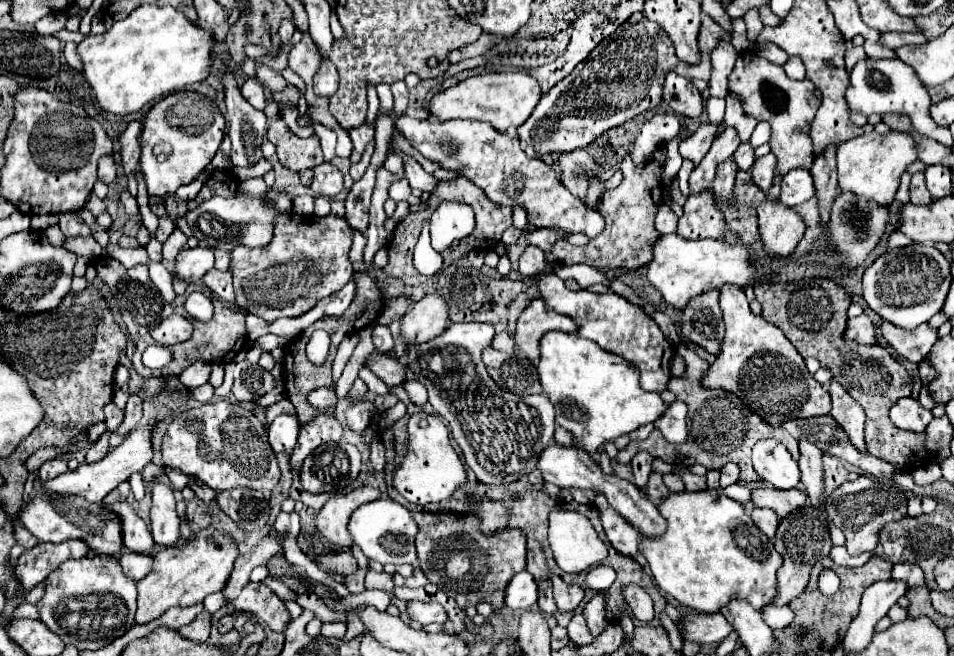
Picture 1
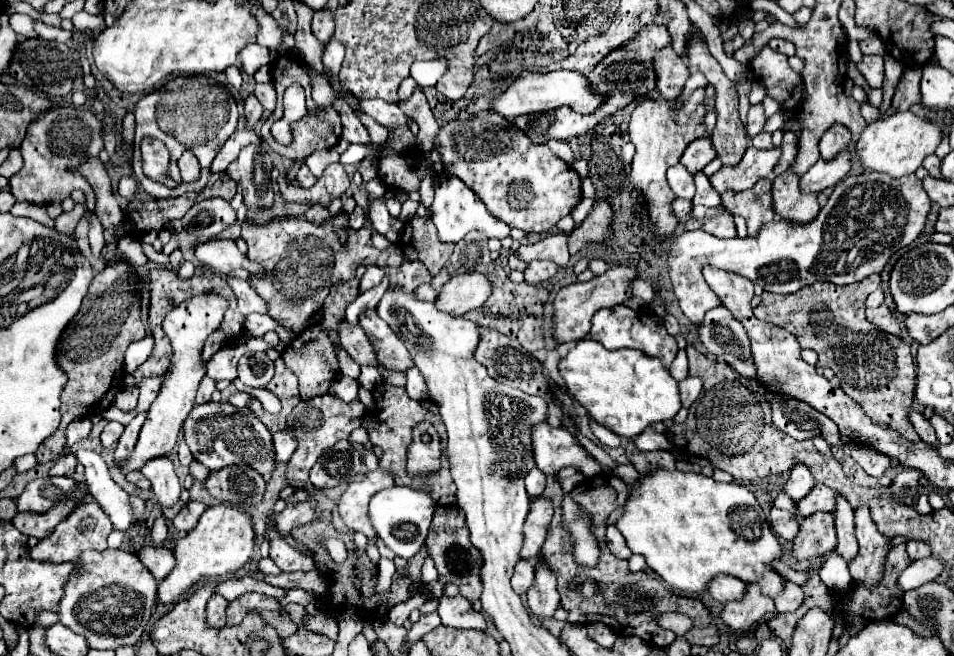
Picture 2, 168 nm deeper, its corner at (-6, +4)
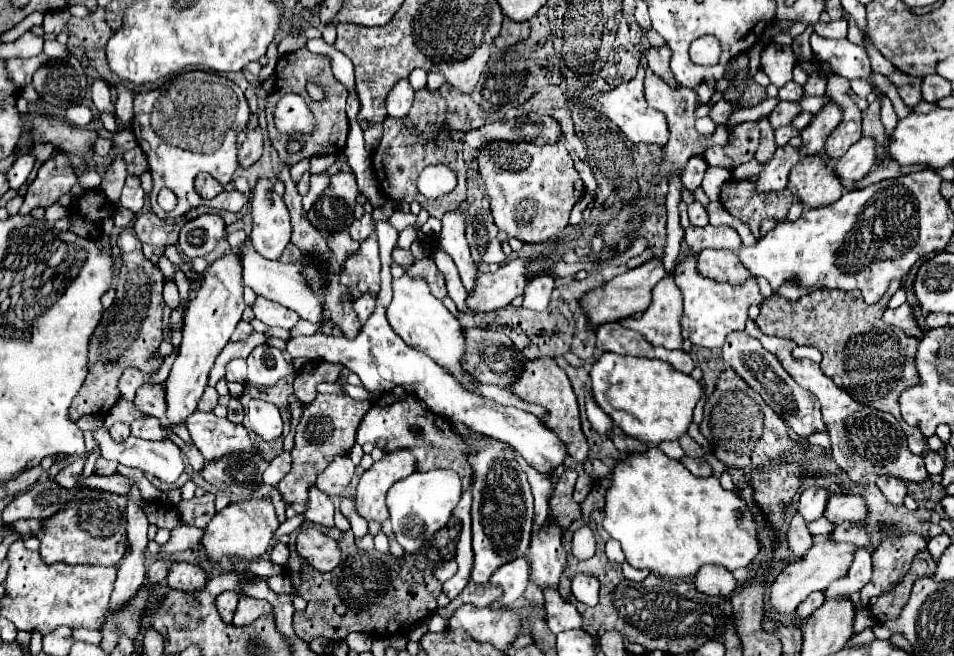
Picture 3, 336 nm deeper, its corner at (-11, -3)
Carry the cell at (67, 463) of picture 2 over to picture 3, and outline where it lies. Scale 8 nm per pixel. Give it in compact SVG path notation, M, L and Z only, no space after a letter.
M78 458L74 460L72 464L64 466L58 476L56 476L56 482L66 488L66 490L72 490L76 484L78 484L78 478L82 476L82 468L84 468L84 458Z

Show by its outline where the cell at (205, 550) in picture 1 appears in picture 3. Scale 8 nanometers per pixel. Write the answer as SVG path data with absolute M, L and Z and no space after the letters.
M250 498L250 500L242 500L242 502L232 502L230 506L220 510L210 520L210 524L204 530L202 544L212 562L220 562L226 556L230 556L230 558L236 556L236 560L240 560L240 562L250 562L250 560L260 558L268 550L268 544L278 526L280 526L280 522L278 522L272 500Z

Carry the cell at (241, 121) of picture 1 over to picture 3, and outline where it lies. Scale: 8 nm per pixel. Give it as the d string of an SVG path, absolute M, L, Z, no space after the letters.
M270 180L256 182L252 196L252 220L254 228L250 242L254 250L268 260L278 260L290 242L292 226L288 208L282 196L272 190Z

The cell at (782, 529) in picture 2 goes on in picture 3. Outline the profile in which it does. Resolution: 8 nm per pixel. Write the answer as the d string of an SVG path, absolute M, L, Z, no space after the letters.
M794 514L788 526L788 544L796 556L804 556L812 546L812 534L808 532L806 522L800 518L800 514Z

